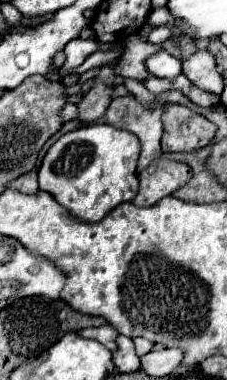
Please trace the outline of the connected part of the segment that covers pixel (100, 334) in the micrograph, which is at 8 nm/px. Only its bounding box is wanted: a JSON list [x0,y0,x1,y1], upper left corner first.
[78,325,118,349]

